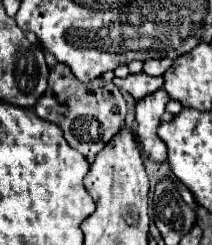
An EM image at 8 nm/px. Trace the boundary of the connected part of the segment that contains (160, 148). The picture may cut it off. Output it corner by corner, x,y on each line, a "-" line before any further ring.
158,89
156,93
140,99
136,103
136,121
138,121
138,141
142,143
142,147
148,151
152,161
164,161
166,159
166,145
164,141
160,141
156,129
160,125
160,115
166,109
168,103
168,93
164,93
164,89

